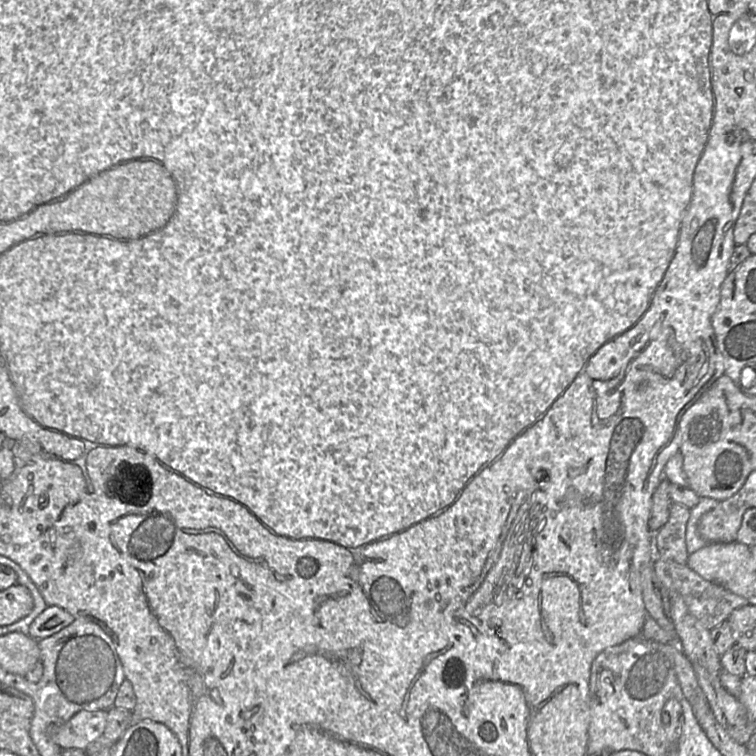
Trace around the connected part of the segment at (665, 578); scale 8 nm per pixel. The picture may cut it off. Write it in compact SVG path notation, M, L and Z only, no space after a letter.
M655 556L653 567L657 579L667 589L668 594L673 591L679 593L691 615L708 630L726 621L735 609L750 604L746 598L730 592L717 583L705 580L686 564L678 564Z

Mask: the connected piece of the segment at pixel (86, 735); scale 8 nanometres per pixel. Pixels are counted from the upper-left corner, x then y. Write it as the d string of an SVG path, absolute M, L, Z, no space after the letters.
M82 710L61 725L51 725L48 734L61 749L77 748L86 750L87 746L98 739L107 723L107 711Z

